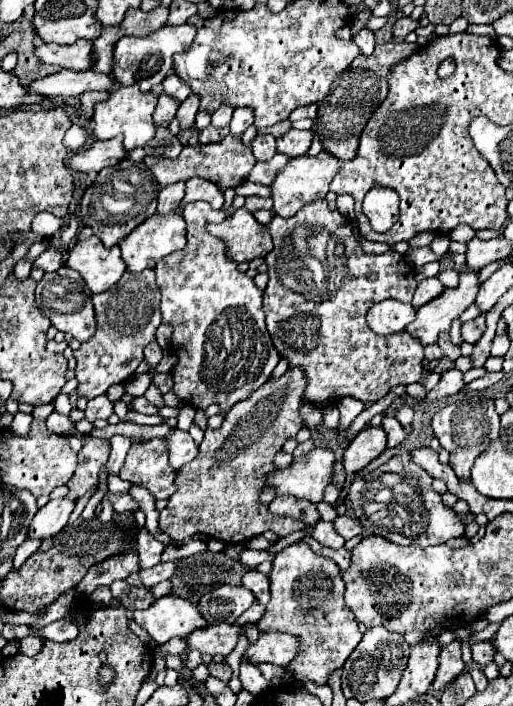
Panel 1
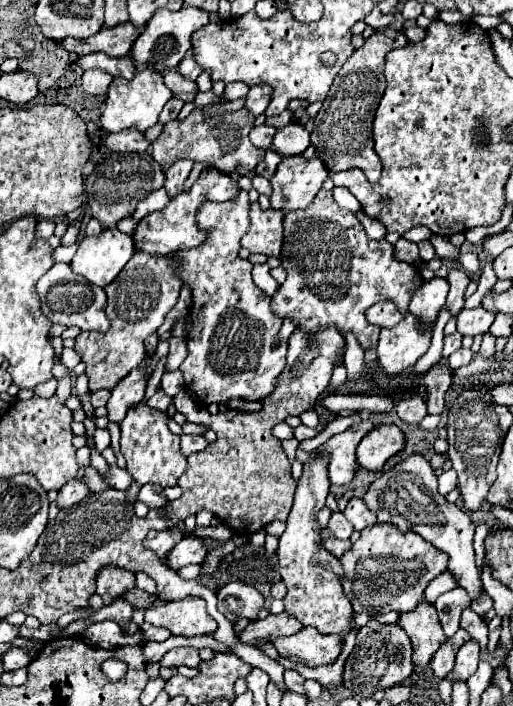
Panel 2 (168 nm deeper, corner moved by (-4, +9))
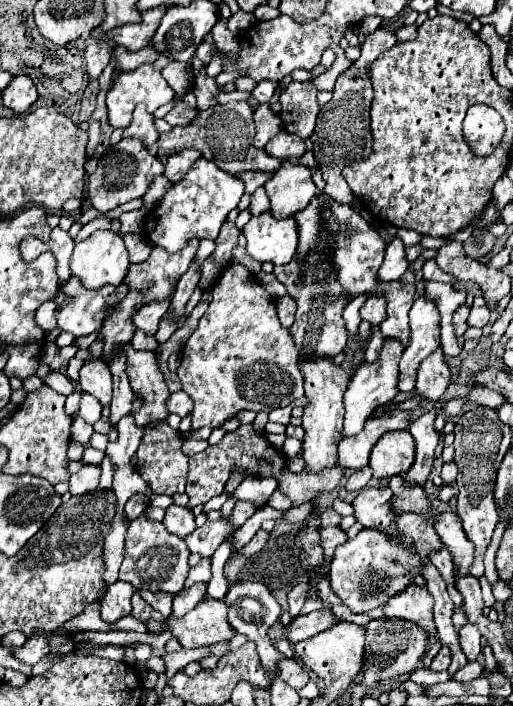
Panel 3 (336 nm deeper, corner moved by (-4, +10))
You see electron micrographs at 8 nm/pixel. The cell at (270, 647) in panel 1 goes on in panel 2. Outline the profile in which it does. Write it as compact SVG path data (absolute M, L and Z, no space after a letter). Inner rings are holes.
M304 627L296 635L274 639L274 647L282 657L288 657L294 663L320 667L330 665L338 659L344 647L344 639L334 635L322 635L314 627Z

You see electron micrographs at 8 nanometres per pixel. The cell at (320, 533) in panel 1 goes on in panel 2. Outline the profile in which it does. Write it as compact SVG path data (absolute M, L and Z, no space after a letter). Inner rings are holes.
M338 511L338 513L332 513L332 519L330 519L330 523L328 523L328 529L330 529L330 533L334 535L334 537L338 537L338 539L348 539L350 535L352 535L352 523L348 523L346 521L346 517Z

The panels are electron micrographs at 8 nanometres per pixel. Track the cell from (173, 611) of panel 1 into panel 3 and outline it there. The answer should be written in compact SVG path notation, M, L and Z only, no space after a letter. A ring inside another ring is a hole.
M204 598L192 612L186 616L166 616L164 622L148 620L148 628L154 634L170 632L178 638L184 648L196 648L216 642L226 642L234 636L228 620L226 620L228 606L222 600Z

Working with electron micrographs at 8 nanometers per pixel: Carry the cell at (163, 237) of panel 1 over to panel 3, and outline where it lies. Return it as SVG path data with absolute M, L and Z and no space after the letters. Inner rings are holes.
M198 158L192 170L180 182L176 182L160 203L149 211L144 236L154 246L164 248L166 252L178 252L186 248L192 238L214 240L220 232L220 226L226 222L228 212L238 206L242 194L244 184L236 176L216 168L216 164L206 158Z

